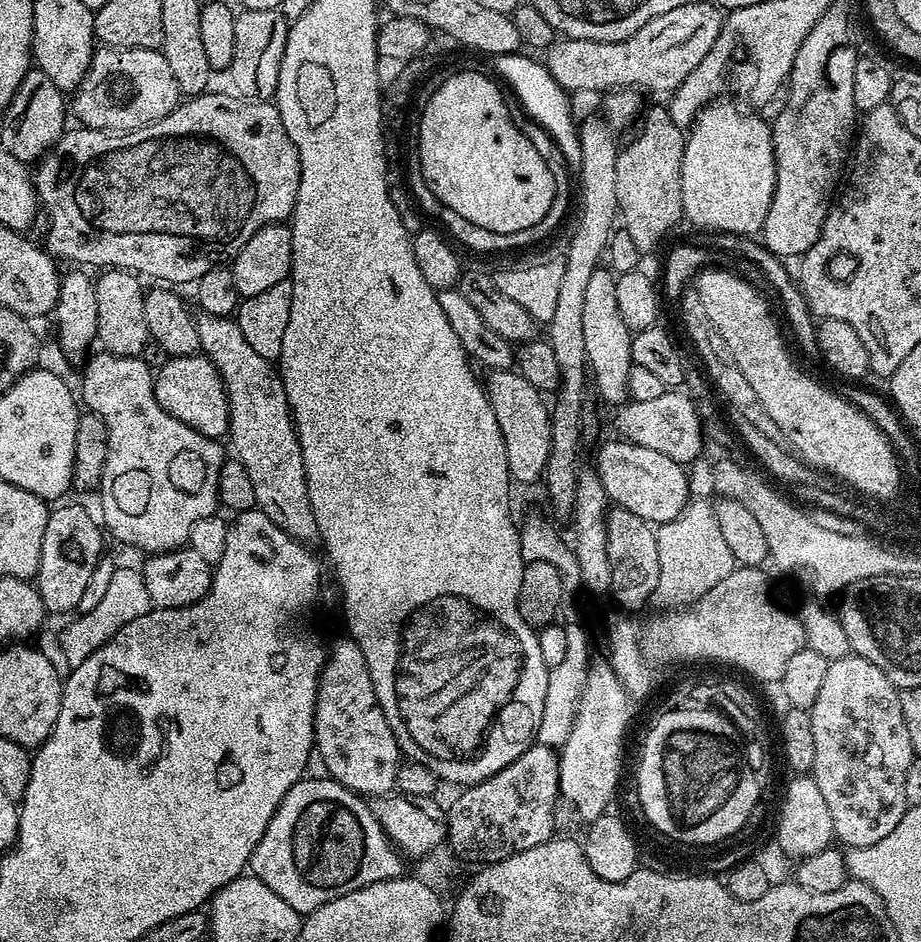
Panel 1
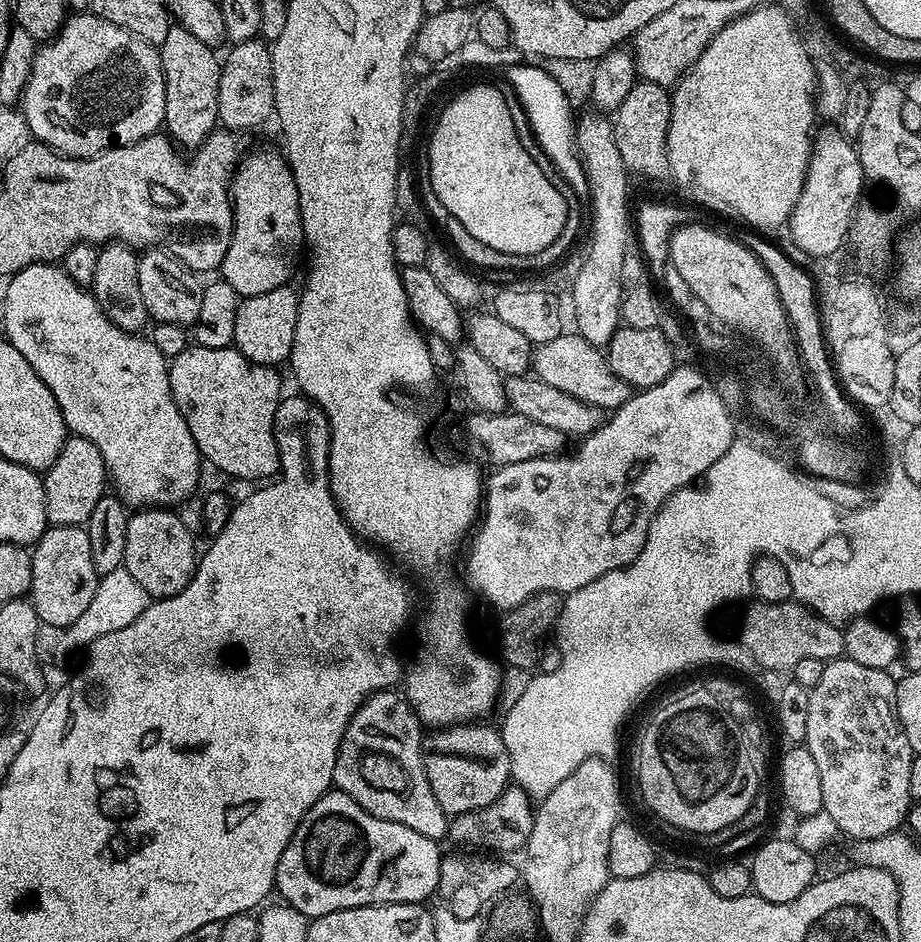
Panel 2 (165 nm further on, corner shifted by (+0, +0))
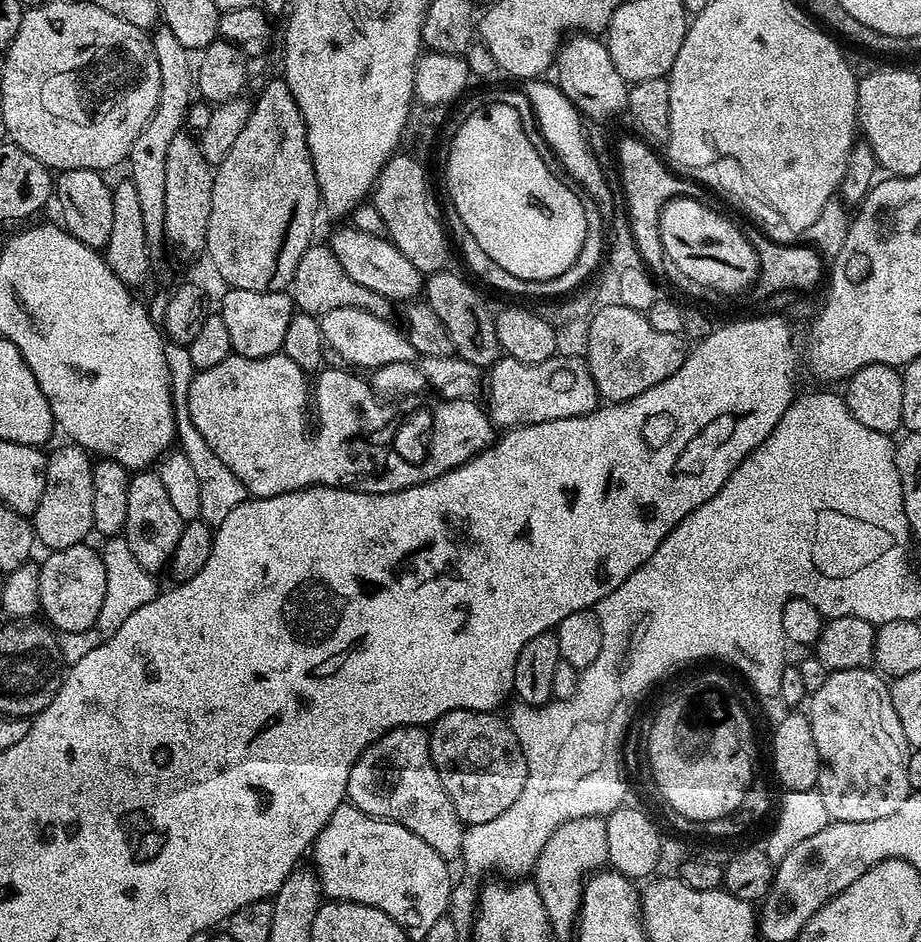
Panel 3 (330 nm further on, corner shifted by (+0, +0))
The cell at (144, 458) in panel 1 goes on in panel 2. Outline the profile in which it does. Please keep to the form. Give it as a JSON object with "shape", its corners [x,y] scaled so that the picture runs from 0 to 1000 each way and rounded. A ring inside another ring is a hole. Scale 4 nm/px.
{"shape":[[[60,279],[30,281],[22,289],[15,290],[8,301],[9,307],[4,310],[3,356],[16,367],[20,376],[24,376],[24,380],[28,380],[28,384],[33,384],[33,389],[37,389],[41,401],[46,401],[46,406],[50,406],[50,410],[54,410],[54,418],[59,418],[59,423],[67,435],[71,455],[77,462],[88,463],[102,469],[102,473],[106,473],[106,478],[111,478],[111,486],[117,497],[121,517],[126,517],[124,519],[125,525],[143,541],[199,535],[205,527],[214,521],[213,513],[217,510],[219,485],[211,465],[206,461],[206,452],[202,452],[202,444],[198,444],[198,439],[187,421],[185,401],[182,400],[183,383],[178,380],[176,373],[172,372],[164,359],[156,358],[155,361],[155,356],[138,352],[124,346],[124,342],[119,342],[119,338],[115,338],[115,333],[110,329],[107,321],[99,309],[92,308],[84,301],[80,295],[76,295],[69,290],[68,283],[62,282]]]}

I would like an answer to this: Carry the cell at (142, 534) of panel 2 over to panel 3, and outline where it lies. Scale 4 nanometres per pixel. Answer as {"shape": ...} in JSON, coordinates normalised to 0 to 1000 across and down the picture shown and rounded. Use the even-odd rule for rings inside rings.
{"shape":[[[152,499],[140,508],[138,525],[137,554],[132,564],[136,575],[141,580],[145,592],[150,592],[150,601],[160,607],[174,609],[183,602],[189,580],[193,580],[193,571],[200,562],[201,552],[190,544],[185,534],[180,519],[176,517],[173,500]]]}

